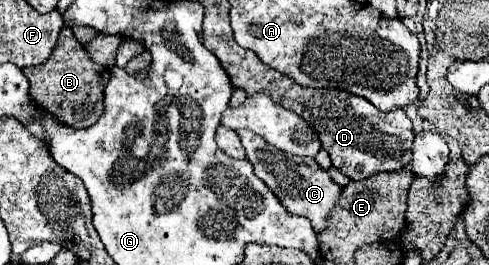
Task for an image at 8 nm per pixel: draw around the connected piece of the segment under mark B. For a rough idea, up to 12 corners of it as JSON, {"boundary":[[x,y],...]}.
{"boundary":[[69,26],[53,54],[23,70],[31,102],[89,128],[103,114],[109,68]]}

